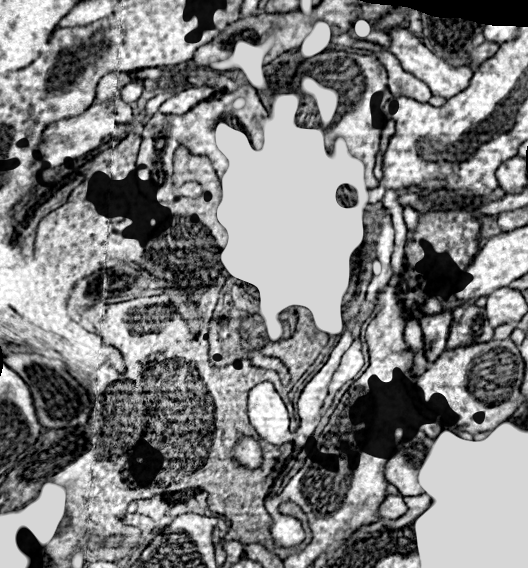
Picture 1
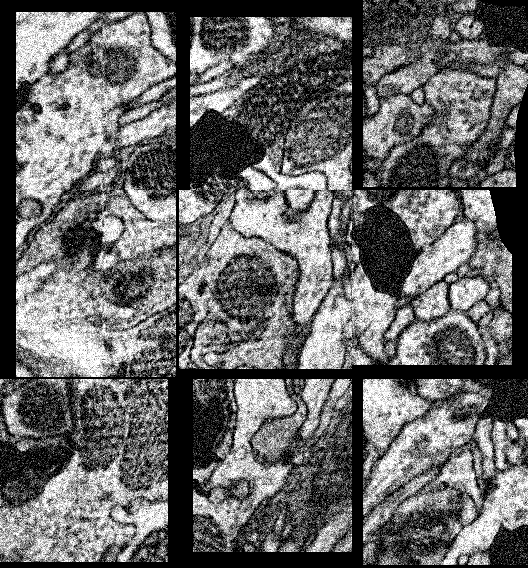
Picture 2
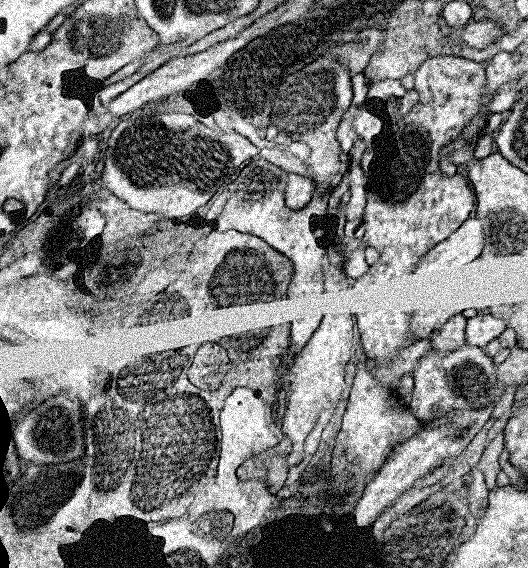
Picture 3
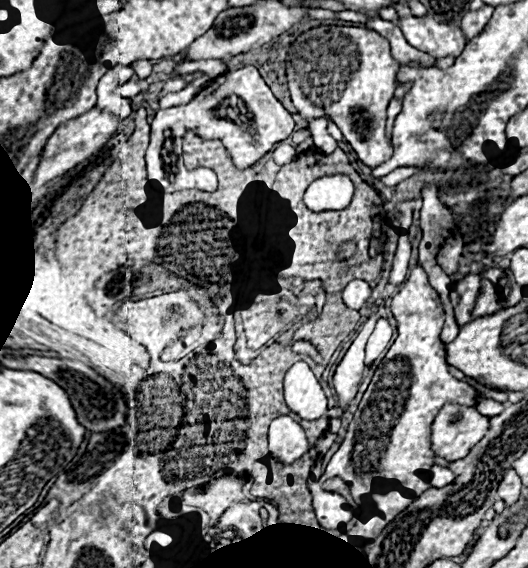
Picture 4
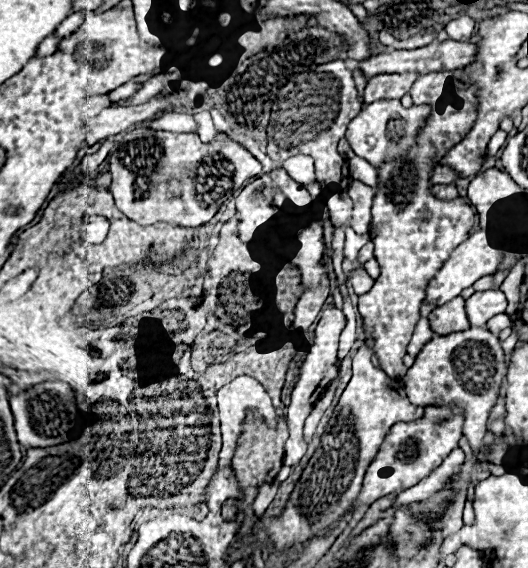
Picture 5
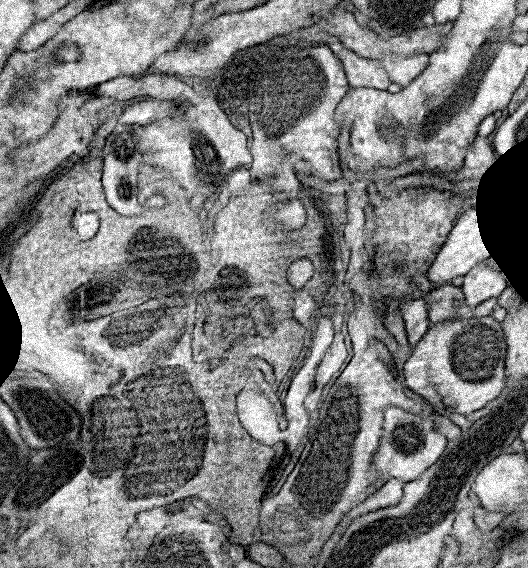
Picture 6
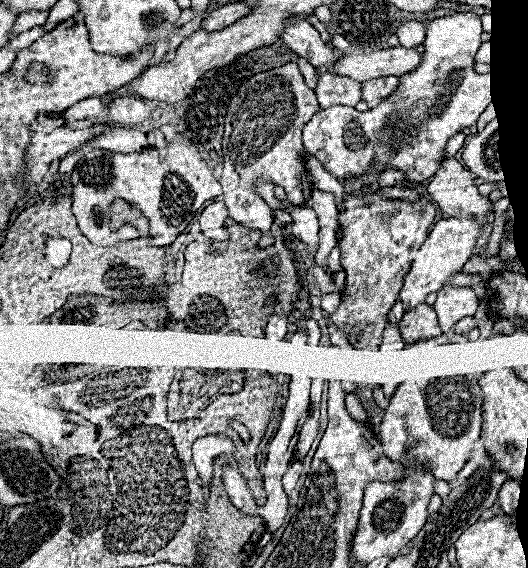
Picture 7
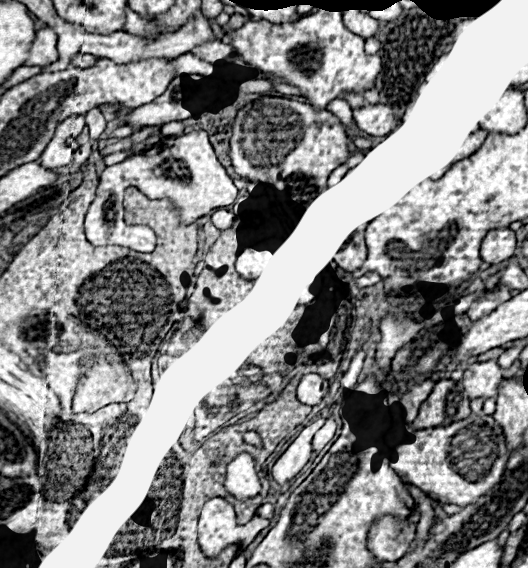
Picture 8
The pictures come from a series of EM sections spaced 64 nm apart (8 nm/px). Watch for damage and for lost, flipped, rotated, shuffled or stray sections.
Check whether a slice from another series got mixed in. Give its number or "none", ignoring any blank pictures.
none

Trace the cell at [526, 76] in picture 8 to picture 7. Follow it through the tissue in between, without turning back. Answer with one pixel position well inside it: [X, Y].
[409, 1]

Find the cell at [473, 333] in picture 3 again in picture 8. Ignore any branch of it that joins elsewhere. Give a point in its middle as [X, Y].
[482, 380]

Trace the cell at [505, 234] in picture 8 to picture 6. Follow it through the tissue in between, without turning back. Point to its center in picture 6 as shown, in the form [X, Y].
[481, 161]

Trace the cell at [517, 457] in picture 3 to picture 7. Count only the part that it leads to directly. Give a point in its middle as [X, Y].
[511, 429]

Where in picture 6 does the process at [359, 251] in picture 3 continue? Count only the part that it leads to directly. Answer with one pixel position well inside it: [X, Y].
[339, 473]

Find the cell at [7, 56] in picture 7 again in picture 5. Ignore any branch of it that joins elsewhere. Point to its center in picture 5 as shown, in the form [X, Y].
[47, 47]

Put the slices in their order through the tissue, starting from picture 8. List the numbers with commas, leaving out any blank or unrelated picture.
8, 4, 1, 6, 7, 5, 2, 3

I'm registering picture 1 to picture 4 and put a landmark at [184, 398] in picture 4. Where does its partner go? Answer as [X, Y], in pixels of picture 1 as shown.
[150, 406]

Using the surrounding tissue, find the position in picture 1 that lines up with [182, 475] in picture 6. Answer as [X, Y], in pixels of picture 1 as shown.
[187, 467]

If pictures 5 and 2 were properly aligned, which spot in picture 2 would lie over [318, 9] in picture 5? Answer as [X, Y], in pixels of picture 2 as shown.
[332, 26]

